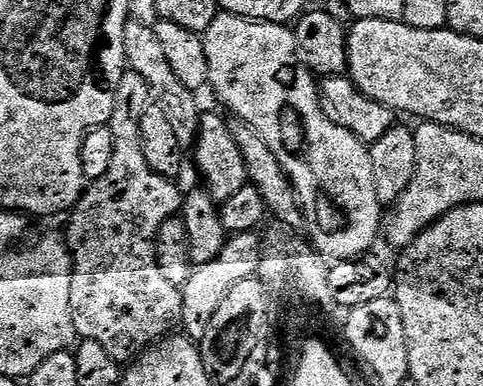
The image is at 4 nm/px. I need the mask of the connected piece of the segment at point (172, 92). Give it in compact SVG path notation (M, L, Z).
M128 20L125 27L125 59L130 72L141 75L145 83L149 83L152 94L157 98L161 111L169 119L173 132L177 134L177 140L181 142L183 150L187 151L194 146L199 137L199 119L201 108L196 94L189 87L181 84L181 79L173 75L173 67L169 67L169 58L165 56L161 43L157 40L157 31L154 25L146 25L140 21Z

